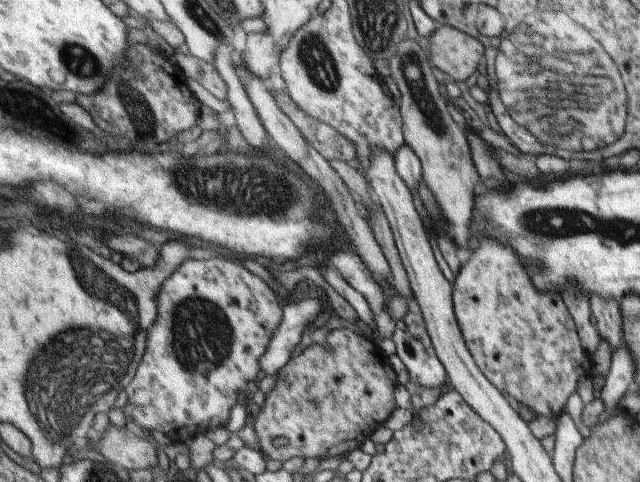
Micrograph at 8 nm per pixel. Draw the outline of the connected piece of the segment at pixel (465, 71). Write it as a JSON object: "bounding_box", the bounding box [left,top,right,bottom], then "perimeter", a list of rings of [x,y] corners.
{"bounding_box":[429,25,486,86],"perimeter":[[[438,25],[433,35],[429,36],[429,48],[434,67],[440,69],[442,73],[447,72],[451,81],[461,86],[464,81],[469,85],[472,84],[479,74],[478,69],[482,69],[482,61],[486,61],[486,46],[483,46],[481,41],[449,25]]]}

